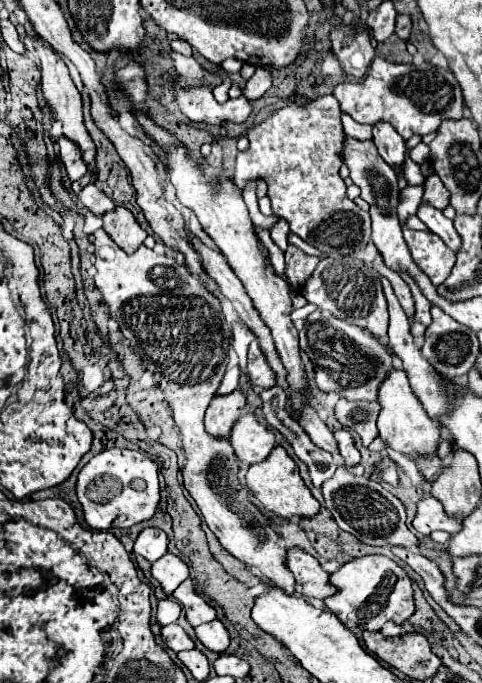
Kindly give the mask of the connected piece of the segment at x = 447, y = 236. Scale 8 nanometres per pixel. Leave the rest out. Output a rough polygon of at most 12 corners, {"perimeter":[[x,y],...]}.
{"perimeter":[[421,204],[417,218],[451,250],[461,238],[453,220],[431,204]]}

